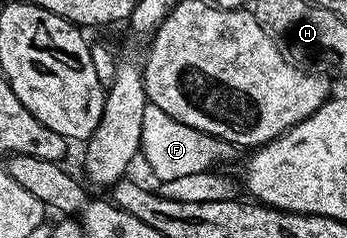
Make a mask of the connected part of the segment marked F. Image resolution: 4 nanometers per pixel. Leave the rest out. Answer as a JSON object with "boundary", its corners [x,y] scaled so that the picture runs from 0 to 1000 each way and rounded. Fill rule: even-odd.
{"boundary":[[[427,429],[412,487],[406,655],[418,660],[452,765],[510,752],[533,735],[602,718],[663,685],[692,647],[689,622],[614,567],[507,513],[450,441]]]}

